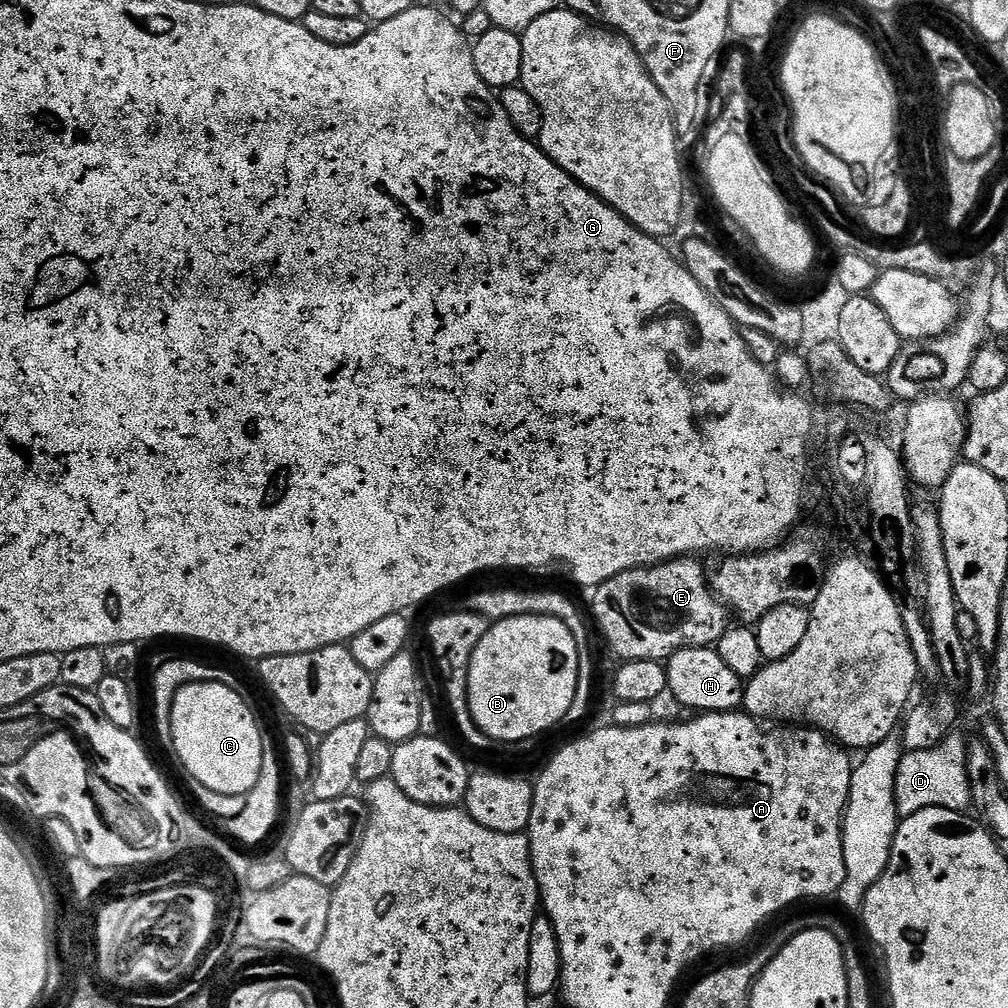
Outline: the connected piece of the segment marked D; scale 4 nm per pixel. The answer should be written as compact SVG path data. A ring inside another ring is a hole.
M948 734L940 744L921 752L905 751L896 771L896 810L901 817L918 814L927 808L945 808L964 812L972 804L971 786L968 782L968 744L960 736Z

